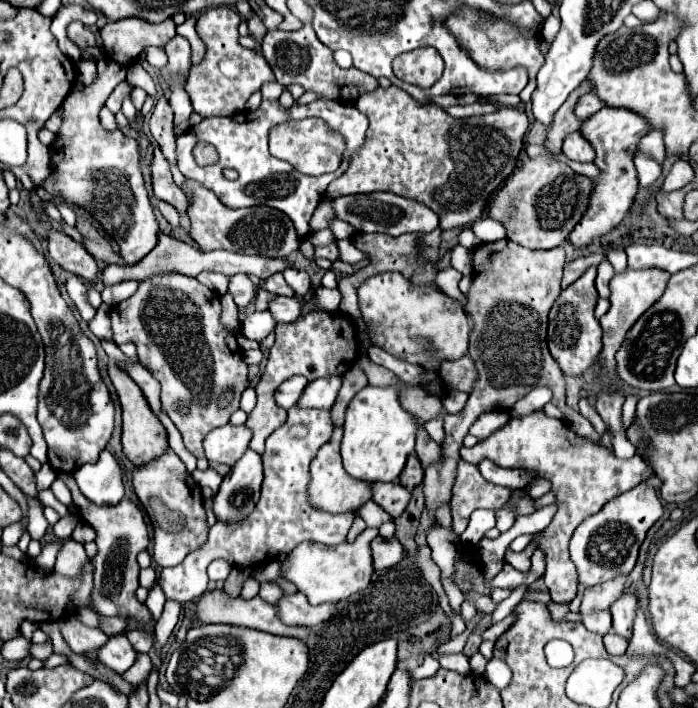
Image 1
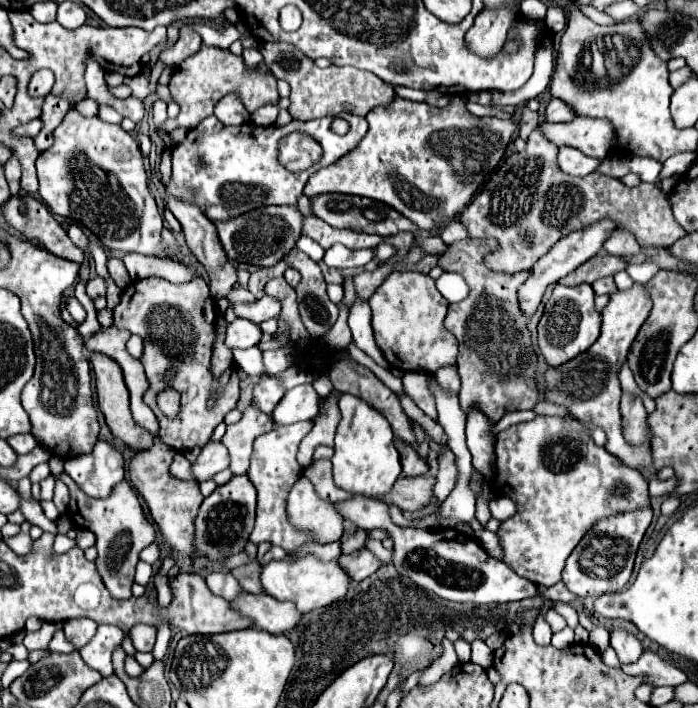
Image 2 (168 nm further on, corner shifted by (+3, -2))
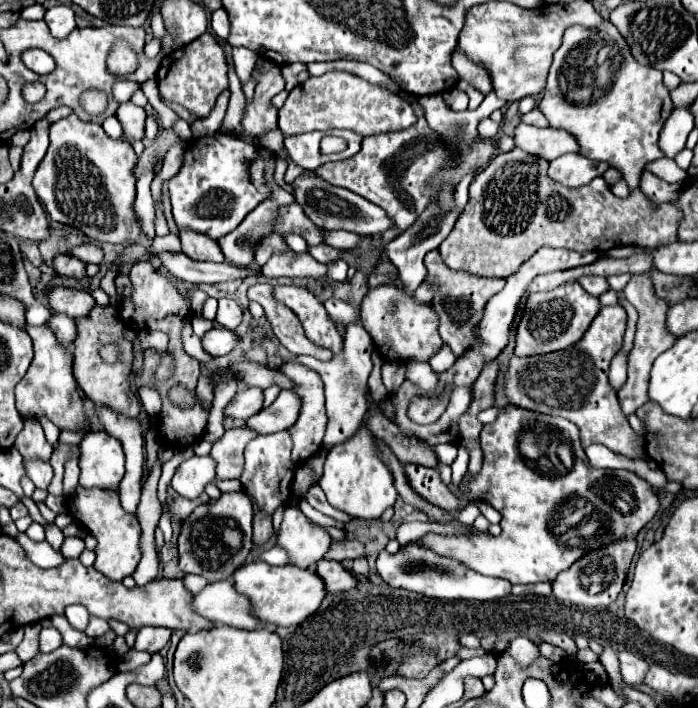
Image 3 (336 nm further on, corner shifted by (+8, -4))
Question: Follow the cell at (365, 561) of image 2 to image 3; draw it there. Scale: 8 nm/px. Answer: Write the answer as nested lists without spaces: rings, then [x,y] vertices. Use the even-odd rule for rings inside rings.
[[[320,559],[314,567],[314,573],[324,581],[326,593],[342,593],[356,585],[356,579],[338,561]]]

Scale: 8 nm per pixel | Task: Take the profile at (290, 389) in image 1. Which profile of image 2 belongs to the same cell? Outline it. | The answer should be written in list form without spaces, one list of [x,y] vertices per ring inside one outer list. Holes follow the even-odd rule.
[[[263,375],[261,381],[259,381],[259,385],[253,391],[253,399],[261,407],[261,411],[273,413],[273,409],[277,407],[277,403],[283,399],[285,393],[287,393],[287,389],[283,387],[283,383],[277,377]]]

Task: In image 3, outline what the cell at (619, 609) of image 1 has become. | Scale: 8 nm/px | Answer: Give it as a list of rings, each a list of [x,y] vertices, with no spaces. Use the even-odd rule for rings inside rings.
[[[622,651],[618,653],[620,657],[620,667],[622,667],[622,675],[624,675],[624,681],[632,681],[634,685],[640,685],[648,673],[648,663],[634,655],[634,653],[628,653],[628,651]]]

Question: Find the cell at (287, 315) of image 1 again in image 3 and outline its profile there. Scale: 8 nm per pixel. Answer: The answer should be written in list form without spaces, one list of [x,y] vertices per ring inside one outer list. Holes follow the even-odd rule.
[[[222,297],[218,299],[218,311],[216,311],[216,321],[220,325],[224,325],[226,329],[236,329],[242,321],[242,309],[238,307],[238,303],[230,297]]]

